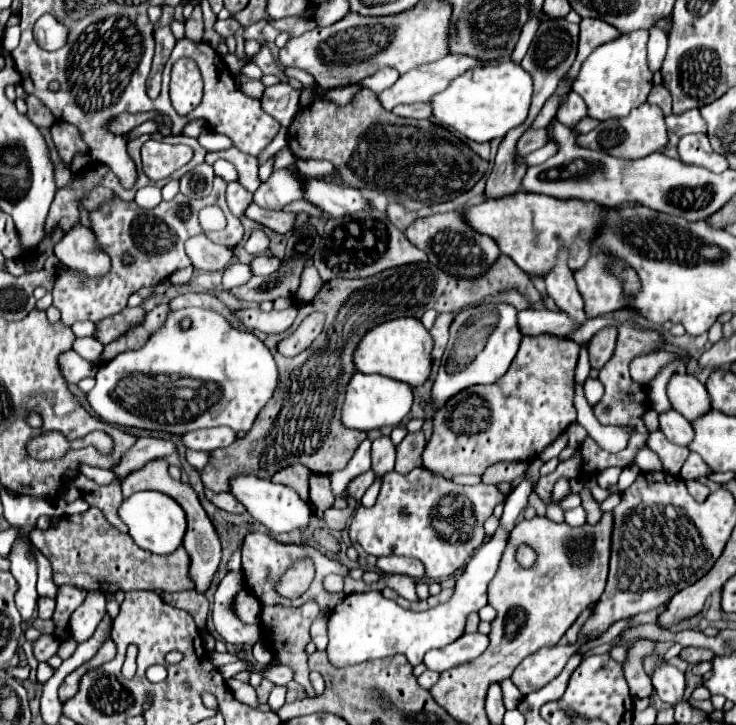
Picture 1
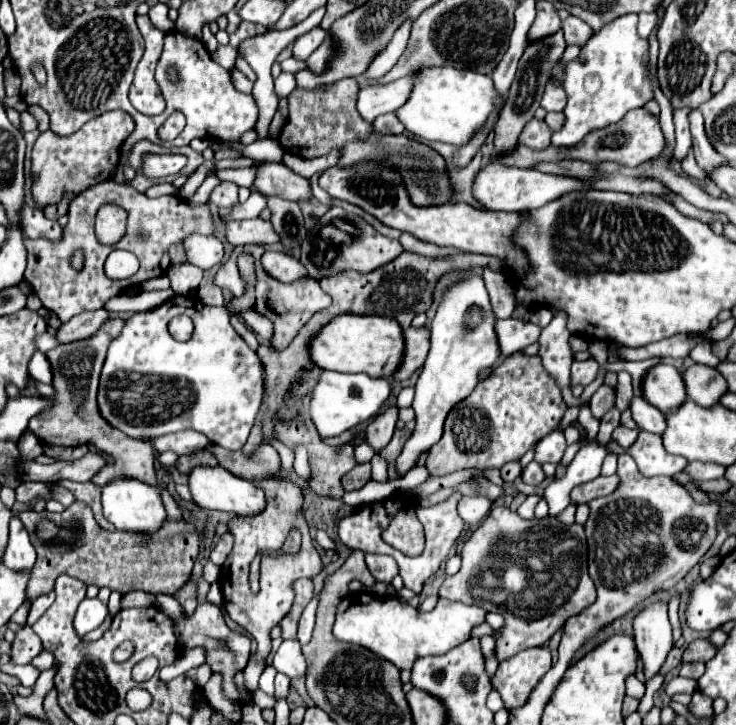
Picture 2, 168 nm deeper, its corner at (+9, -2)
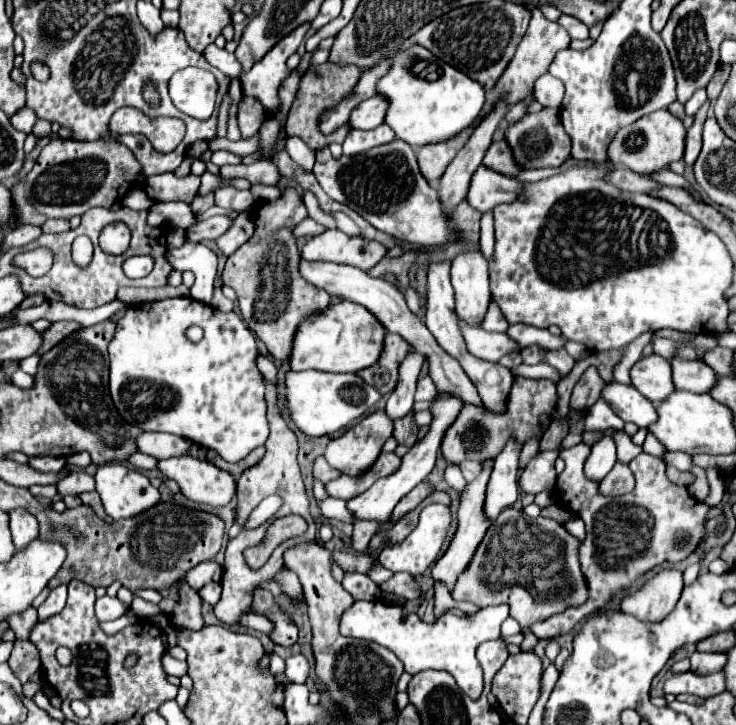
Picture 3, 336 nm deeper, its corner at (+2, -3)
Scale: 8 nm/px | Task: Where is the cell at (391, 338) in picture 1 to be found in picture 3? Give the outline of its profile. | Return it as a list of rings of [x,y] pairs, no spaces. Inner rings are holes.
[[[350,301],[338,303],[302,321],[294,337],[290,367],[294,371],[318,369],[330,373],[358,373],[378,363],[378,355],[382,355],[384,347],[384,337],[386,327],[382,327],[382,323],[378,323],[378,319],[374,319],[366,307],[358,307],[358,303]]]

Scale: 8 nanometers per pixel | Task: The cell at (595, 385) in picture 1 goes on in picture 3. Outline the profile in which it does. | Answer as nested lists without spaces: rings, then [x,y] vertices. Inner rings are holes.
[[[604,435],[592,449],[584,463],[584,475],[594,481],[602,481],[616,463],[616,445],[614,439]]]

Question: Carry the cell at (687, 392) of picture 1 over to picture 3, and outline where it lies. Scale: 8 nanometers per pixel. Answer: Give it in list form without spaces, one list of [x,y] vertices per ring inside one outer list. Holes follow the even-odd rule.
[[[650,355],[636,361],[630,377],[634,387],[654,405],[662,403],[662,399],[668,399],[676,389],[670,375],[670,361],[660,355]]]

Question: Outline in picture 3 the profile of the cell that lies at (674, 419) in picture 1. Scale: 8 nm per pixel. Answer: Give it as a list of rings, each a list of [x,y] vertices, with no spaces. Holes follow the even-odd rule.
[[[616,381],[606,383],[602,391],[602,399],[610,403],[614,413],[622,421],[632,421],[642,429],[648,429],[654,419],[658,419],[656,407],[652,401],[648,401],[644,395],[640,395],[634,387],[630,385],[620,385]]]

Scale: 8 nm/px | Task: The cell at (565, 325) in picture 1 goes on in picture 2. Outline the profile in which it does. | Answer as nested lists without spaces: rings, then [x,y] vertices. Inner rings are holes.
[[[507,318],[495,322],[495,334],[497,334],[501,354],[511,356],[515,352],[521,352],[525,346],[535,344],[535,340],[541,334],[541,328],[531,322]]]

